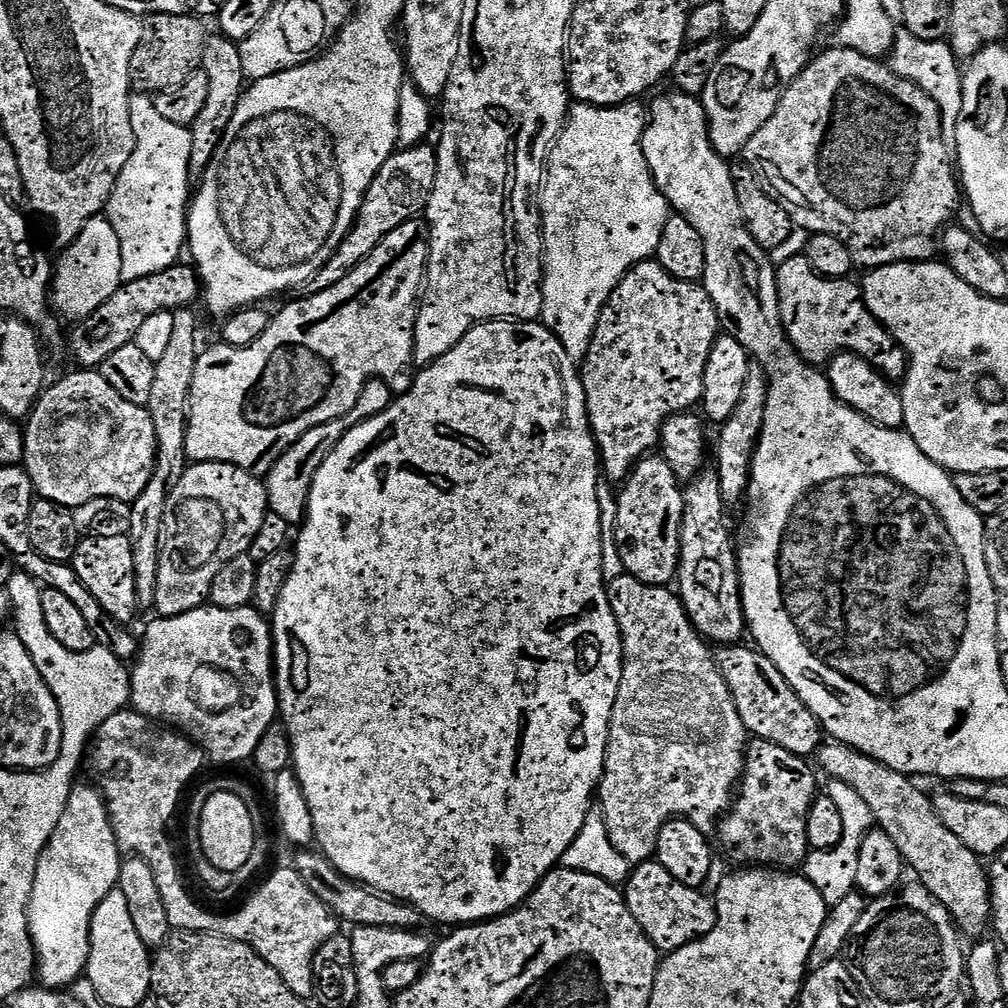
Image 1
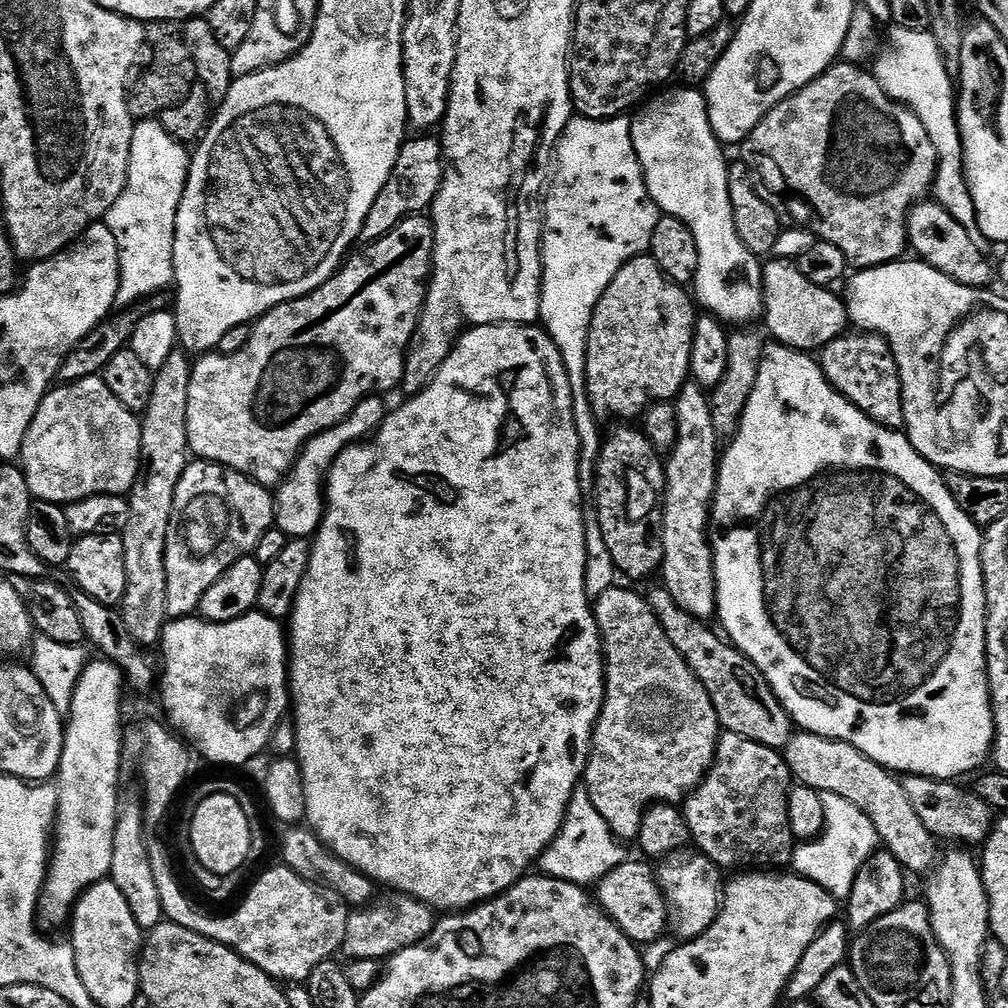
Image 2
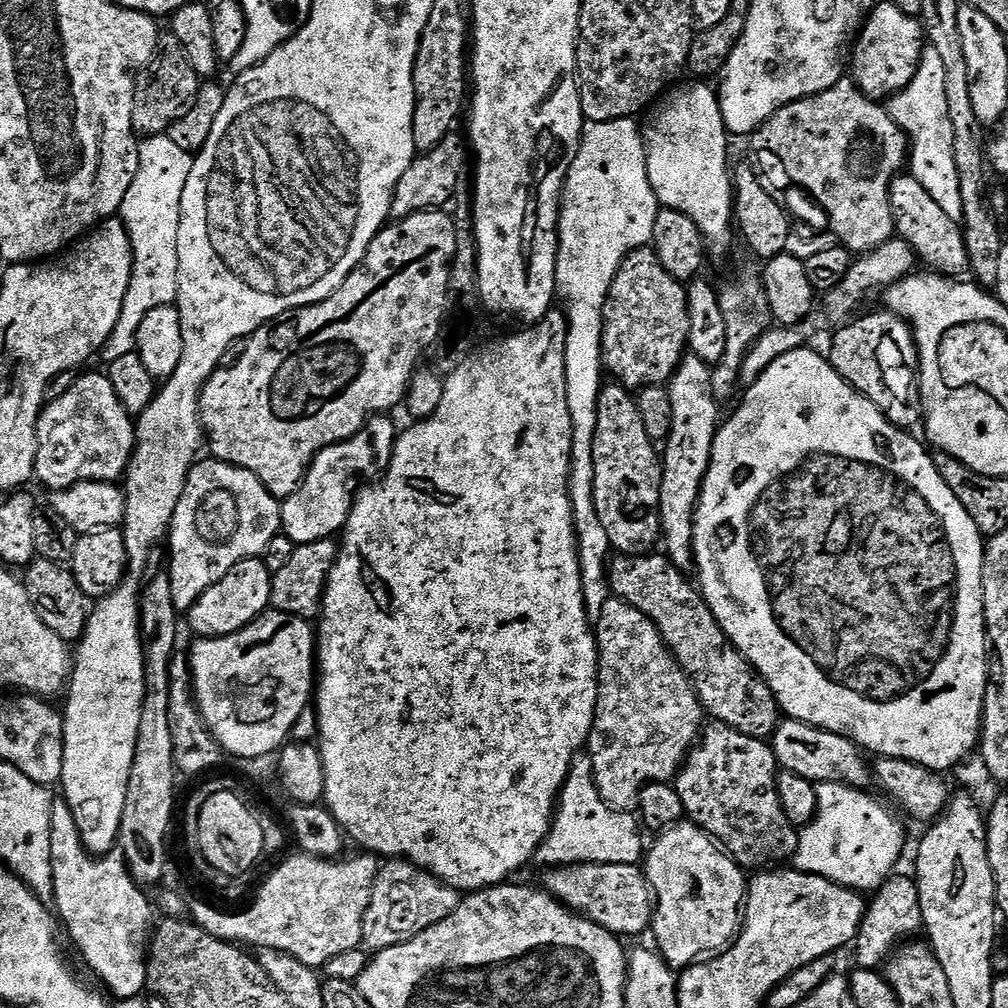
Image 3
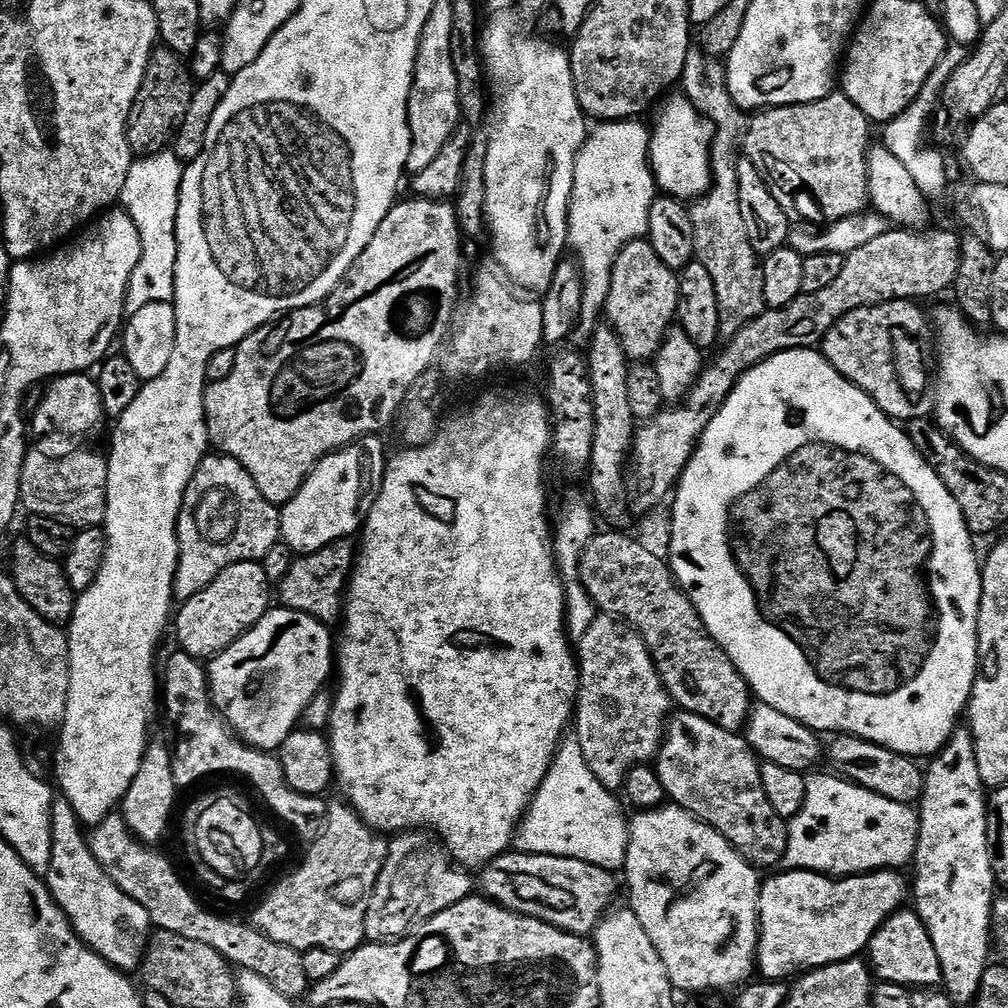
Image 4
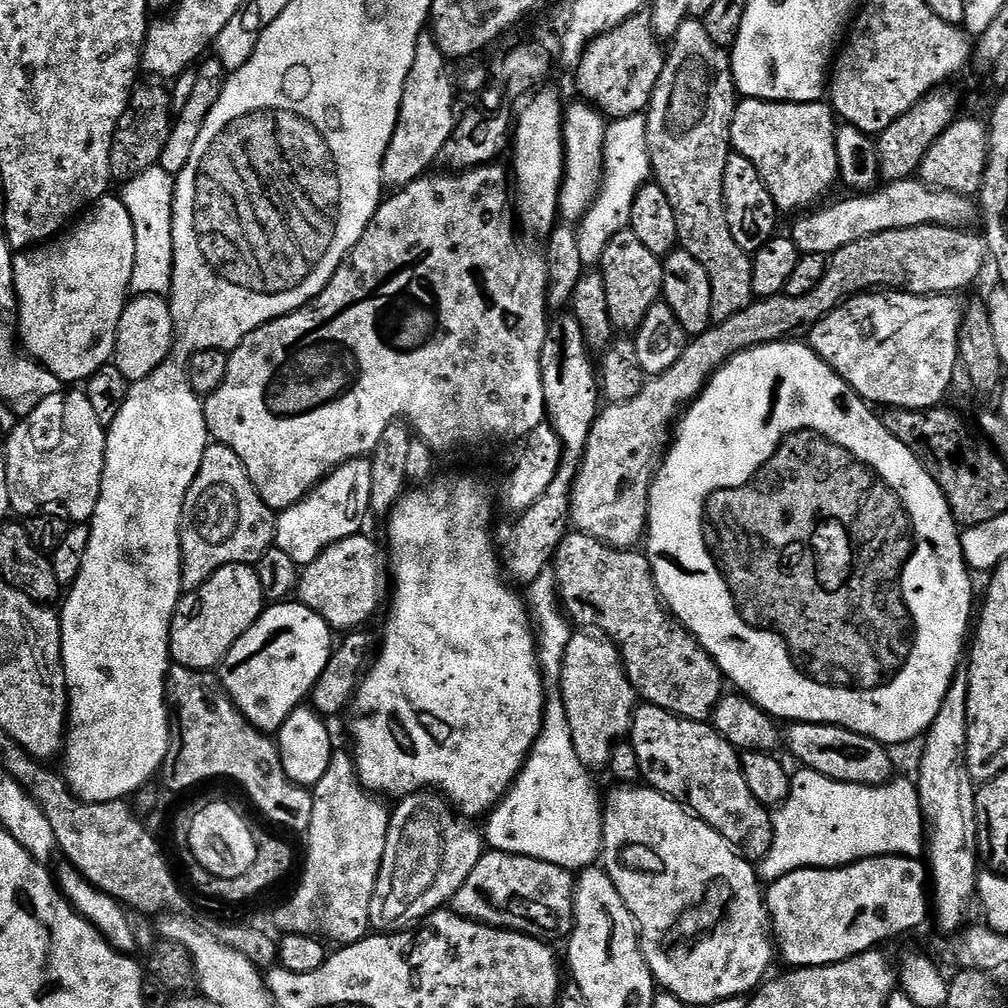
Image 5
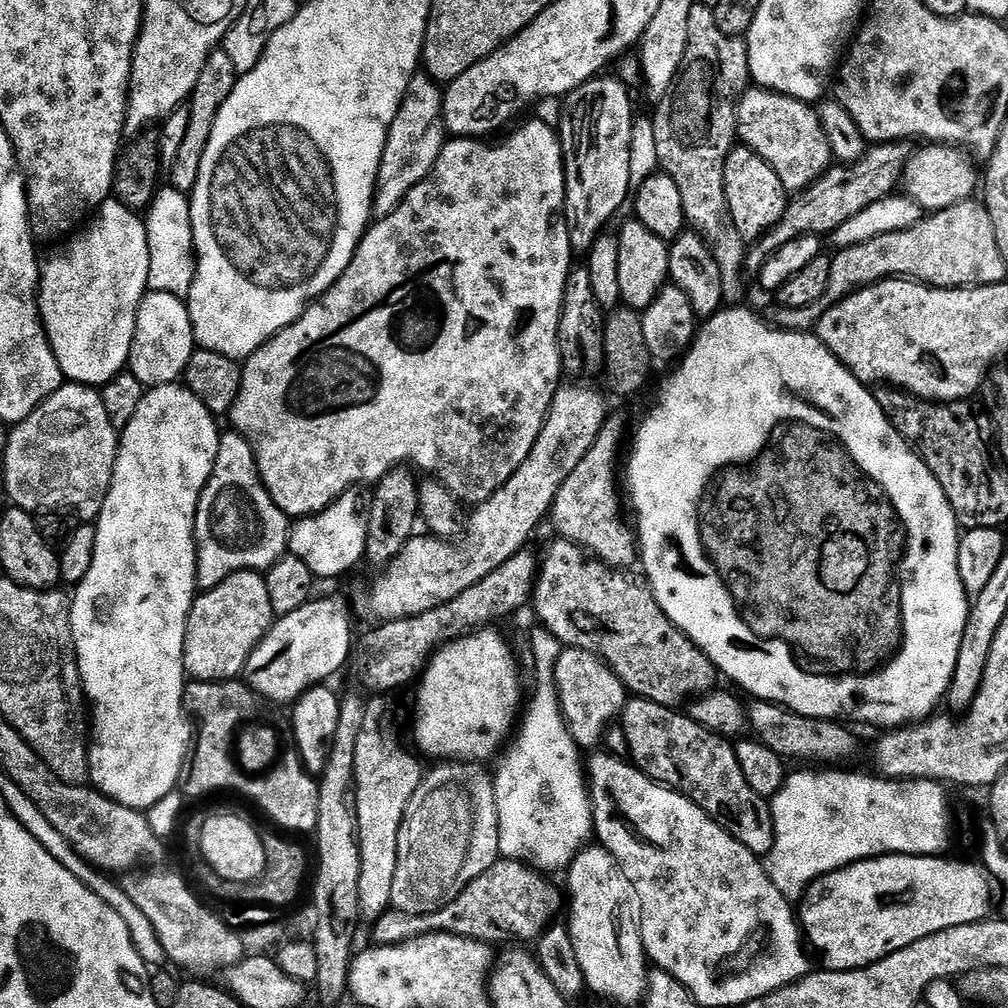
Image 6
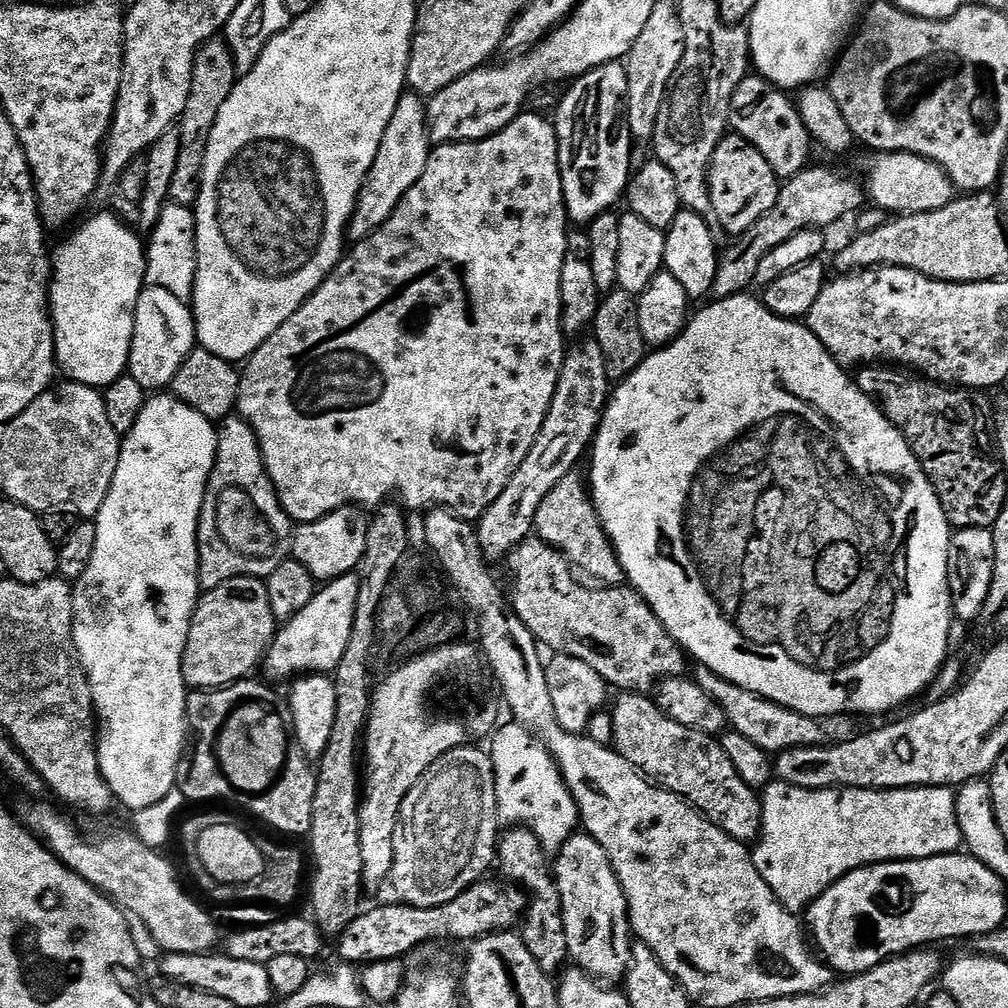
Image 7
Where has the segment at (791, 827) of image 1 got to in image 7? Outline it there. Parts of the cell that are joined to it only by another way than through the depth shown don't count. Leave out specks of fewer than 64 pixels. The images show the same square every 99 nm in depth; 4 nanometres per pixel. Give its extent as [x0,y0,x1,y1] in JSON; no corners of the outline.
[611,692,762,842]

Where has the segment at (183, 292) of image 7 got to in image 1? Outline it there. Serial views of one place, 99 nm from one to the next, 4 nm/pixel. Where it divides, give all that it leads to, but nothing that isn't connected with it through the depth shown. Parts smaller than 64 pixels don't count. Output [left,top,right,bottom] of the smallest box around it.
[106,94,191,281]

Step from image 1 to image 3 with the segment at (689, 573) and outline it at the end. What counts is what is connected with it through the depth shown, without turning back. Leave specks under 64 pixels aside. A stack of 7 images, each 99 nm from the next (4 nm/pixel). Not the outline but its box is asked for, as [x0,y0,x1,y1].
[660,354,722,570]

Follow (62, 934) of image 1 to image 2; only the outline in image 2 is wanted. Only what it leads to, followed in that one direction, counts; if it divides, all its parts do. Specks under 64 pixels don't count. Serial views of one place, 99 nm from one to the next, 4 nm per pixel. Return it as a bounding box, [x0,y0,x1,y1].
[42,658,126,920]

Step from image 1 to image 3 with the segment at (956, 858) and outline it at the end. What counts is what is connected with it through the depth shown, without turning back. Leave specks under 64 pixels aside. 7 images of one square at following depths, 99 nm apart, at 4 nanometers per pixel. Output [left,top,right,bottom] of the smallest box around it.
[770,718,870,789]

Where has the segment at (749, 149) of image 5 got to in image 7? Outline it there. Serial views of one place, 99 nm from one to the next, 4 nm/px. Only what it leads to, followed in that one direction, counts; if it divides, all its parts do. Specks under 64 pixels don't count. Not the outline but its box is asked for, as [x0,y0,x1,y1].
[728,74,814,181]

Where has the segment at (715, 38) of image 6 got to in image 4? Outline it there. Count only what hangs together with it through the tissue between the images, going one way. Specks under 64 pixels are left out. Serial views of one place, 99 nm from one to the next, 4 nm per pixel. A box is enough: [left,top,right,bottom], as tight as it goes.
[682,51,768,342]

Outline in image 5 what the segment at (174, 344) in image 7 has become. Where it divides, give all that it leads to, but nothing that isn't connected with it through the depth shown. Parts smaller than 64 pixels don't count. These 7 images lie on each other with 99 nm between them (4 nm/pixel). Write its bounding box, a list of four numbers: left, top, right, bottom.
[114,296,177,382]

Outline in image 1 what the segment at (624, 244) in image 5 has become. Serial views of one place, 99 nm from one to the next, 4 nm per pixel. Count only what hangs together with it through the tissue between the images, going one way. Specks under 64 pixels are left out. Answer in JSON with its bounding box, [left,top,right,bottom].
[580,259,720,482]

